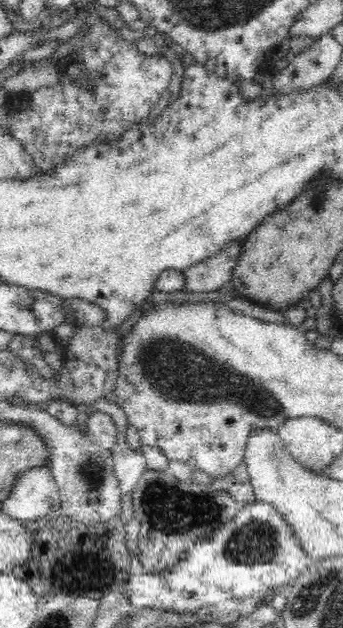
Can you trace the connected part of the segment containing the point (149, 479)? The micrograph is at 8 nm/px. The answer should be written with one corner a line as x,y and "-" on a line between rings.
146,469
134,487
132,502
135,517
140,521
140,559
148,574
162,574
180,566
188,550
223,529
244,506
229,490
211,490
204,483
182,482
168,469

